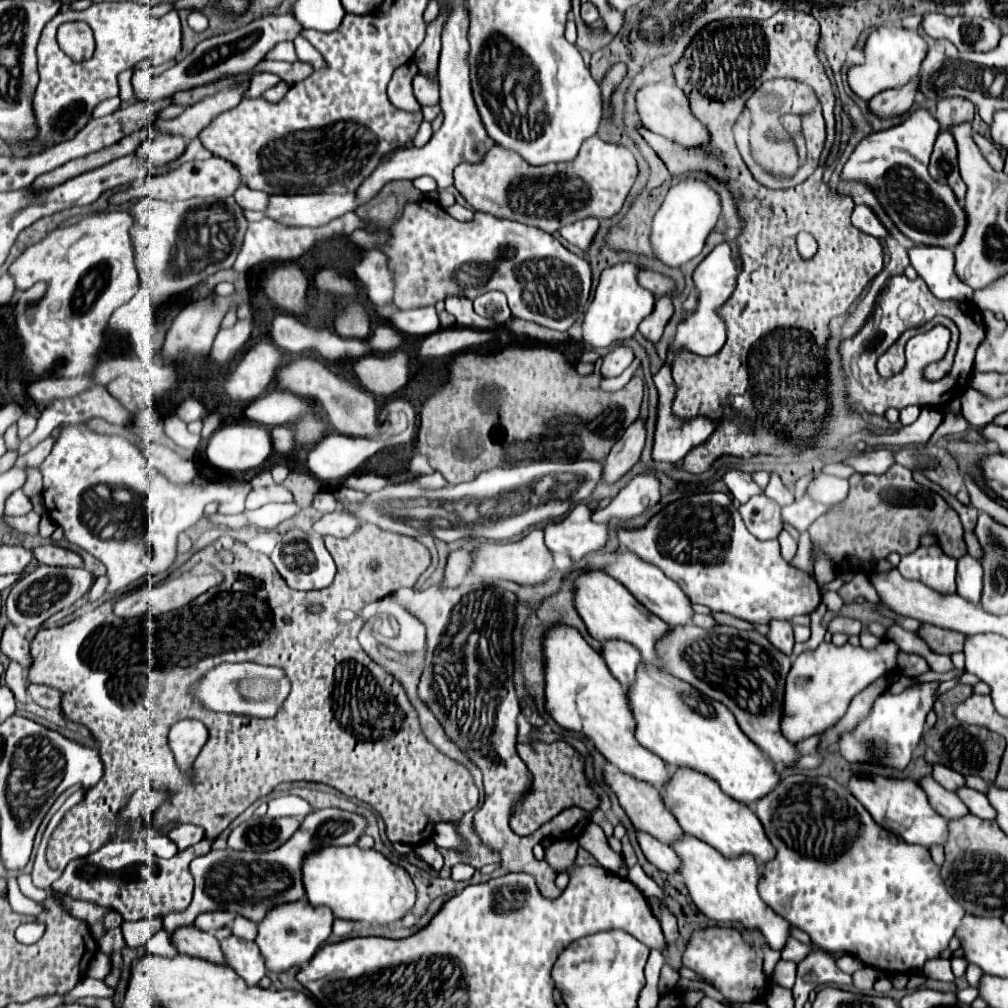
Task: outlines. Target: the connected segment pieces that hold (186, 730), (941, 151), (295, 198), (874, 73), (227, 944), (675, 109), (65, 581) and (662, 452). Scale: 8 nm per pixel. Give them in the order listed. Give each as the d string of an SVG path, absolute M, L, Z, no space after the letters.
M182 719L172 725L168 733L168 745L174 753L176 765L188 775L192 773L192 763L198 757L206 739L208 739L208 731L196 719Z
M942 131L934 143L934 151L932 151L932 159L928 165L930 175L936 181L942 181L944 185L950 185L950 189L954 189L954 195L958 197L958 201L964 201L966 195L966 185L960 179L958 173L958 159L956 159L956 143L950 131Z
M356 193L346 195L270 195L264 215L290 227L320 227L356 209Z
M878 27L874 29L864 43L864 63L848 69L850 89L864 101L870 101L880 91L890 87L902 87L908 81L918 77L920 63L928 53L928 45L916 31L908 31L902 27Z
M230 935L222 939L220 945L226 957L226 965L230 965L248 985L258 985L258 981L266 975L266 967L256 943Z
M654 83L654 85L646 85L644 89L638 91L636 95L638 101L638 113L642 117L644 127L648 127L650 131L666 137L672 143L678 143L686 149L702 149L706 155L714 155L714 157L722 157L722 153L716 147L710 147L710 133L708 129L694 117L688 97L682 93L682 89L678 89L674 83Z
M40 565L32 573L24 575L18 585L12 587L6 599L6 615L14 625L40 627L56 611L74 605L94 583L94 575L84 567L48 567Z
M664 365L656 375L654 375L654 383L658 387L658 425L656 425L656 439L654 439L654 451L652 457L654 461L668 461L668 463L678 463L684 459L684 455L702 445L710 433L716 429L714 421L710 421L710 417L694 417L694 421L682 421L680 417L674 417L672 413L672 401L674 401L674 381L670 379L670 367Z

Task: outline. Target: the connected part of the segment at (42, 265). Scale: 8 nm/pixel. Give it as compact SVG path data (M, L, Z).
M102 211L102 213L94 213L94 215L88 215L84 217L82 221L74 223L74 225L68 225L68 227L58 227L56 231L52 231L48 237L44 237L42 241L38 241L36 245L28 247L10 267L12 275L16 277L16 287L18 289L24 289L25 278L36 279L36 281L44 281L48 283L48 289L46 293L30 307L26 307L20 315L16 315L16 333L18 333L18 341L22 345L22 357L24 357L24 365L30 373L32 379L44 379L50 371L56 373L56 377L78 377L78 375L86 375L90 377L98 365L98 351L102 349L102 343L104 343L104 331L106 331L106 325L108 325L108 319L110 315L114 313L114 309L118 309L122 303L130 301L136 291L138 291L138 271L136 271L136 263L134 263L134 251L132 251L132 241L130 241L130 227L132 227L134 219L126 213L126 211Z

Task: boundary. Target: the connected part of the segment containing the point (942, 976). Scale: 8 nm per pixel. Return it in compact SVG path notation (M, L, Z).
M930 959L930 961L926 961L924 975L932 977L932 979L940 979L940 981L954 981L948 959Z

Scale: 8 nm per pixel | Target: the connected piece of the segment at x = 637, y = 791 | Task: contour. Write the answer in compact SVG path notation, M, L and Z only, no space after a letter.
M604 769L602 771L602 777L604 777L604 783L614 791L614 795L618 797L618 803L620 807L626 811L626 815L630 817L632 825L644 833L650 833L652 837L656 837L658 841L662 843L672 843L676 841L680 835L682 835L682 829L678 827L678 821L674 819L672 813L668 813L668 809L664 807L662 803L662 797L658 793L656 787L652 787L650 783L646 781L638 781L618 769Z

